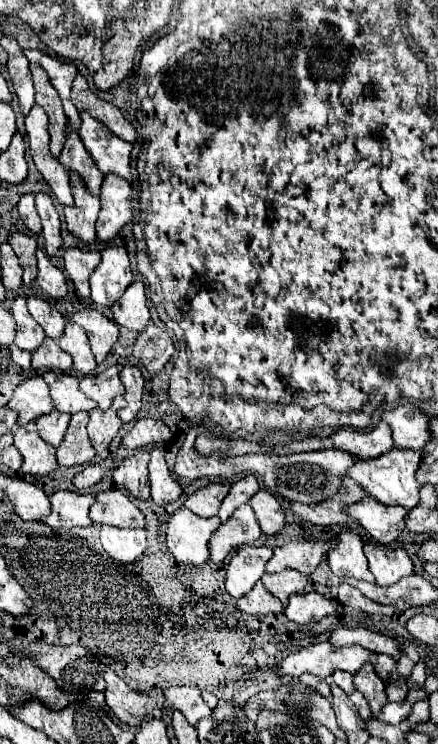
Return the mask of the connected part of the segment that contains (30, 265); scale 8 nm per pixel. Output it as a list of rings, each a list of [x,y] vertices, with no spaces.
[[[11,233],[9,243],[23,267],[23,285],[31,285],[37,277],[37,259],[35,259],[37,241],[25,233]]]

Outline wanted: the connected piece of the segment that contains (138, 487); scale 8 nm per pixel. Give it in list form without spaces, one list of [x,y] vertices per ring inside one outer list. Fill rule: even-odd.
[[[135,453],[127,457],[119,467],[113,471],[113,481],[131,493],[137,499],[149,499],[149,479],[147,479],[147,463],[149,453]]]

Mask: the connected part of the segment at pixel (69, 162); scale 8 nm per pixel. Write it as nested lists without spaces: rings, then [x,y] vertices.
[[[67,123],[67,139],[65,139],[63,151],[59,155],[59,161],[63,163],[63,167],[67,171],[79,173],[85,179],[85,183],[93,195],[99,195],[103,173],[99,171],[99,167],[95,167],[95,161],[91,159],[79,133],[71,127],[71,123]]]

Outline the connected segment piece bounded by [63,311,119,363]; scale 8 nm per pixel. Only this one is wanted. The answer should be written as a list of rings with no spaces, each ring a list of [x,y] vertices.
[[[79,311],[79,313],[67,313],[63,317],[67,323],[77,323],[79,327],[85,329],[91,343],[91,351],[97,363],[101,363],[107,357],[113,343],[117,341],[119,327],[99,311]]]

